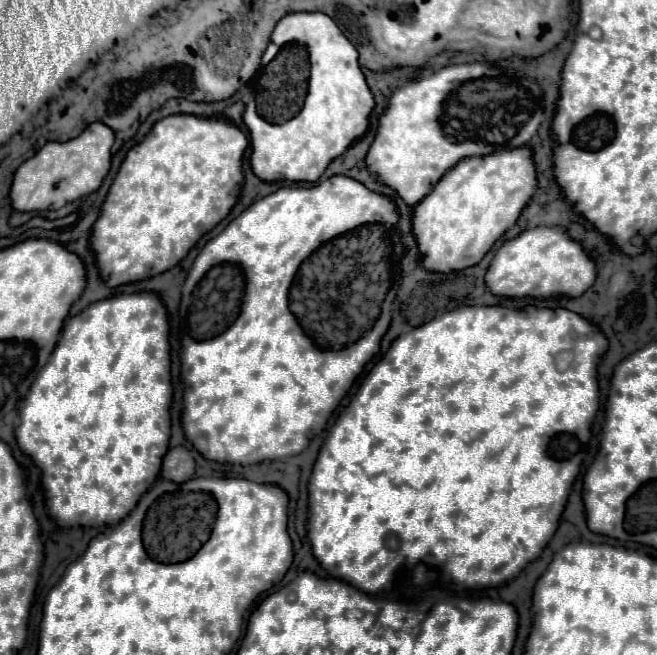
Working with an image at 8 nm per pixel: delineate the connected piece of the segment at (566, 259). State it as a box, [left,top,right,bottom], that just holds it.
[485,227,597,297]

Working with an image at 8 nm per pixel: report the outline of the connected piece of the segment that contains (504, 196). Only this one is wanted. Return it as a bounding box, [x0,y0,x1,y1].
[413,147,537,273]

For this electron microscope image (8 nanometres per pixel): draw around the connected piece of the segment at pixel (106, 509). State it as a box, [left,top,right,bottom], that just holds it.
[17,291,173,527]

